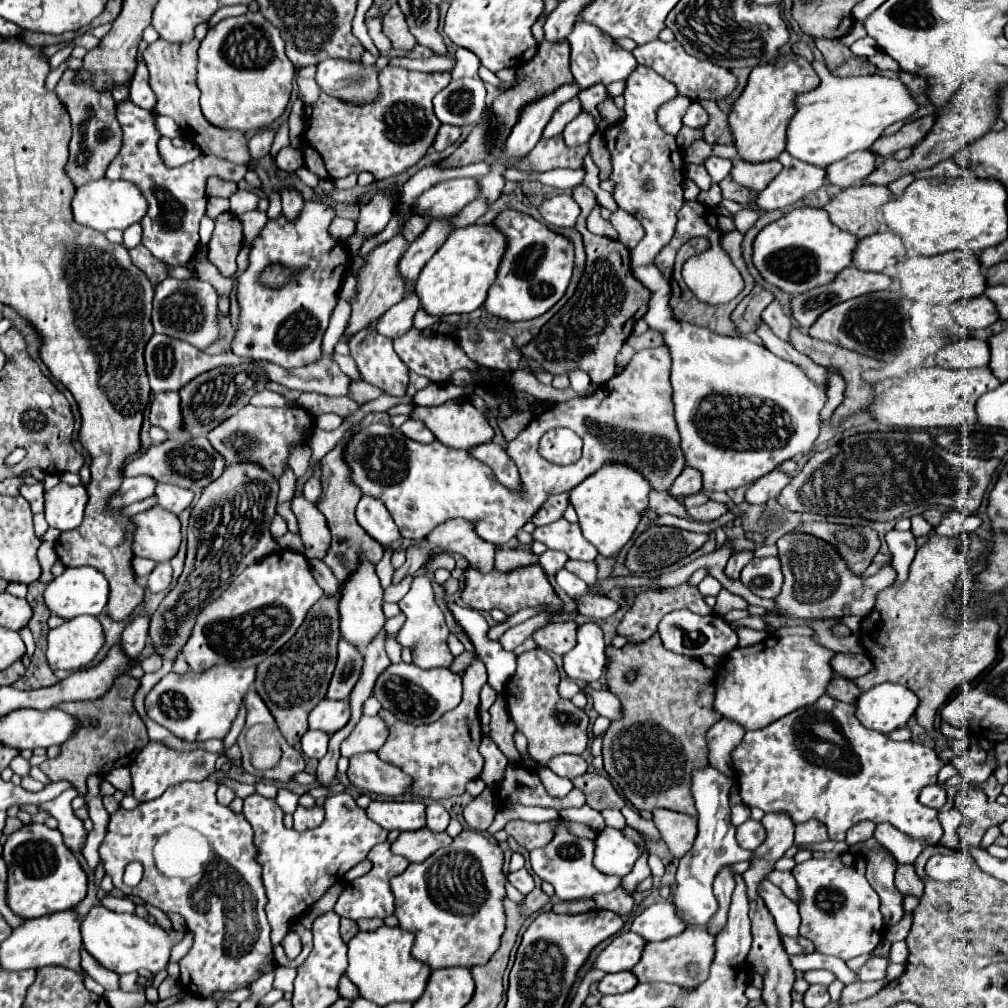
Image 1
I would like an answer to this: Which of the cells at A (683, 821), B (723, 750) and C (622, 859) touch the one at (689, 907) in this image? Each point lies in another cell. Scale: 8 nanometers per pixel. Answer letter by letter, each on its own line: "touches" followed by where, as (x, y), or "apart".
A: touches (694, 839)
B: touches (718, 770)
C: apart

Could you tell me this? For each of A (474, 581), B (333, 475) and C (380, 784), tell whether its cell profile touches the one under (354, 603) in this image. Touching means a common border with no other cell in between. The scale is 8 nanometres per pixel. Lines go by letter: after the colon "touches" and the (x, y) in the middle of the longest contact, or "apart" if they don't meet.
A: apart
B: touches (358, 568)
C: apart

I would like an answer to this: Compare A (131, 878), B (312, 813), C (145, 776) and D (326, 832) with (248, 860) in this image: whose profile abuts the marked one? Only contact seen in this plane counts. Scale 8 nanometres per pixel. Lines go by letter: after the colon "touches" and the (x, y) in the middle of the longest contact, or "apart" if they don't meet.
A: touches (142, 874)
B: apart
C: touches (174, 785)
D: touches (260, 876)

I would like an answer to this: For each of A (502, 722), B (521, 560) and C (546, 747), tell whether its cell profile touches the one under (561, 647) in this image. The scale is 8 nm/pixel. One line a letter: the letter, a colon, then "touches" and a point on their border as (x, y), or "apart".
A: apart
B: apart
C: touches (544, 649)

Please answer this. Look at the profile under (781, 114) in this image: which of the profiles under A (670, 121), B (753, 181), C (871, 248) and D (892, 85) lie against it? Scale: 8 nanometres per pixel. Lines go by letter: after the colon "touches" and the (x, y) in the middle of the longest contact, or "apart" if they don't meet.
A: apart
B: touches (756, 162)
C: apart
D: touches (794, 102)

